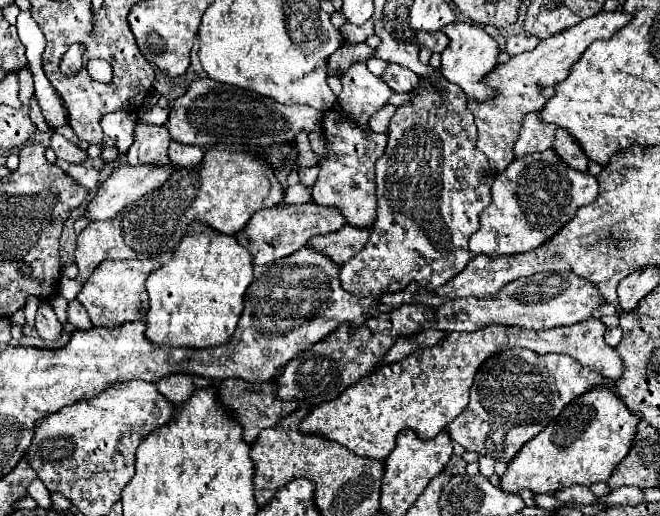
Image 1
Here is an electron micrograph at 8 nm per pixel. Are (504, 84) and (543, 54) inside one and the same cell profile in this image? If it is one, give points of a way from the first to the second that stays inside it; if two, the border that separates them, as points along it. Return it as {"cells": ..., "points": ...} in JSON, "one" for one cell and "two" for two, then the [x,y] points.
{"cells":"one","points":[[509,84]]}

